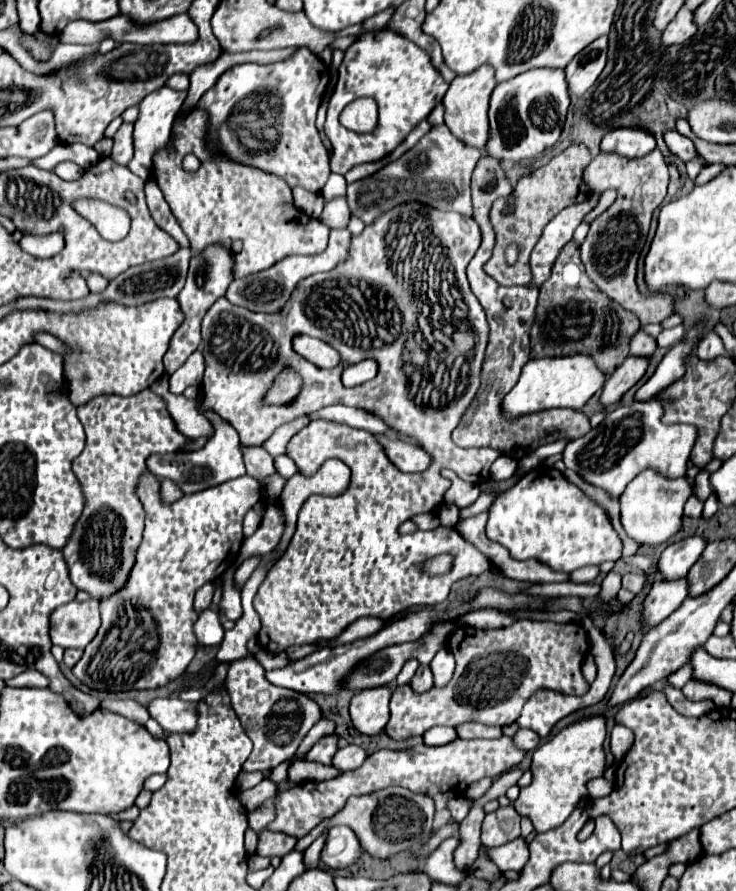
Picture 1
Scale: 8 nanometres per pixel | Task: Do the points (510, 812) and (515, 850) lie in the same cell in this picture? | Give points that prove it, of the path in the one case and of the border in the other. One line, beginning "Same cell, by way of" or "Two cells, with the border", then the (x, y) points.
Two cells, with the border (481, 844), (484, 844), (486, 849), (490, 847), (499, 847), (500, 845), (505, 845), (507, 842), (513, 841), (516, 837), (520, 836)

